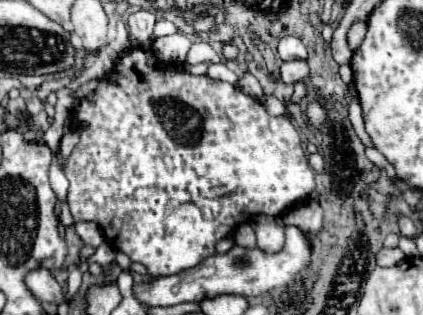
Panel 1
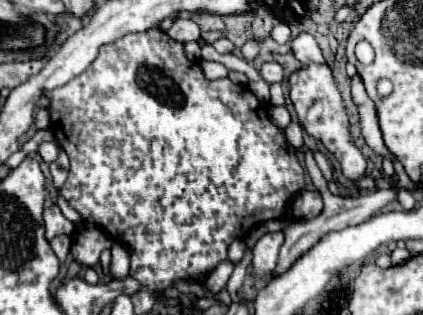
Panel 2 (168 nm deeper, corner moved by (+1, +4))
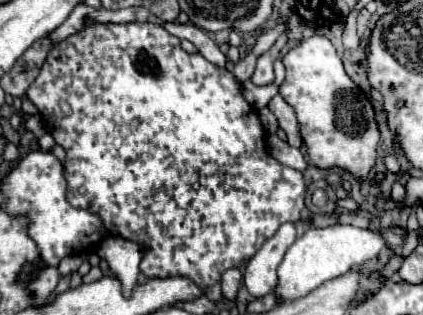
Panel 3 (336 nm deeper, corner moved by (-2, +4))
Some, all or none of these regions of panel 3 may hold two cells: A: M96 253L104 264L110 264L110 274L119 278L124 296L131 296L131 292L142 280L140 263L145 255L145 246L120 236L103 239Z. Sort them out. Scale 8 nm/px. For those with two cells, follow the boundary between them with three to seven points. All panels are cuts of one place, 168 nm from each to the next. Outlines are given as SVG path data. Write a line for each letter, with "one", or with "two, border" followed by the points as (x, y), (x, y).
A: one

